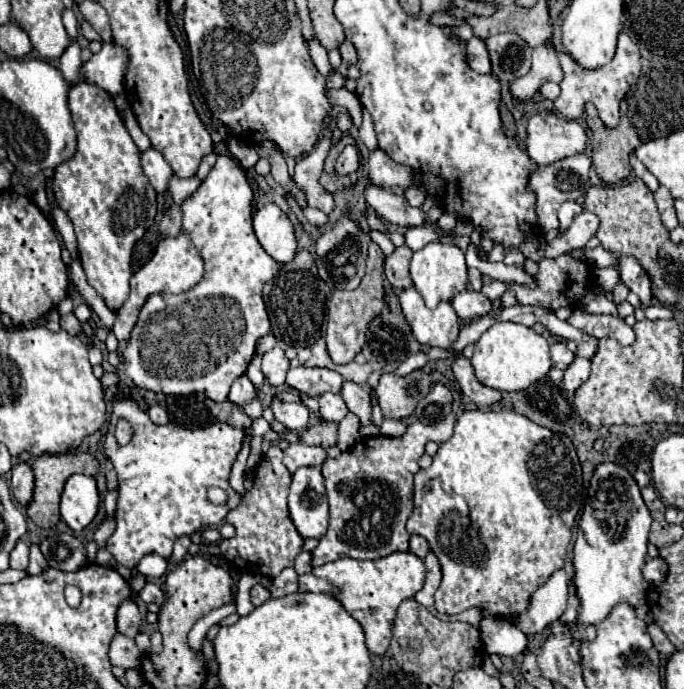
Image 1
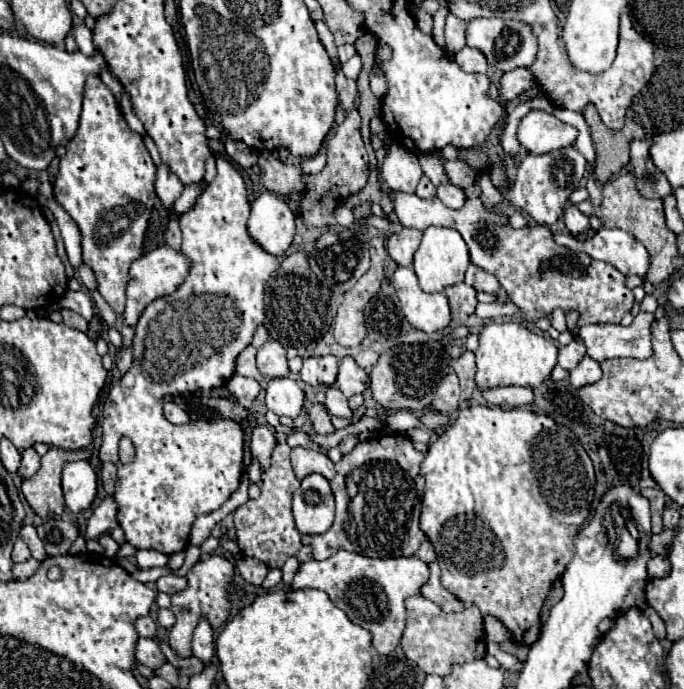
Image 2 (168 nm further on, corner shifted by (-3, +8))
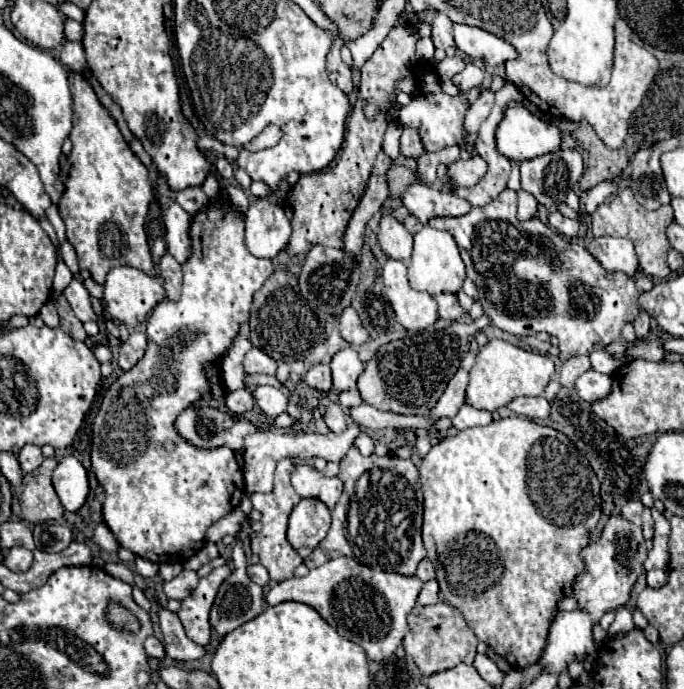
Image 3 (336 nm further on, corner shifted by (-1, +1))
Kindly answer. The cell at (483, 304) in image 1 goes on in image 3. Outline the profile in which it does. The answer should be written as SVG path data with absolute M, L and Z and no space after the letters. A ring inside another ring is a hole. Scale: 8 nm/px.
M442 293L442 295L436 295L434 299L436 299L436 303L438 303L438 315L440 315L442 319L458 321L458 319L462 319L462 317L466 315L464 309L460 307L456 295L452 295L452 293Z

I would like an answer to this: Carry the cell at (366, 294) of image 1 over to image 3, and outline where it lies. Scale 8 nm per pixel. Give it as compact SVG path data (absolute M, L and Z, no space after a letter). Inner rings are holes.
M346 307L340 315L340 335L354 347L368 341L368 331L362 327L362 321L352 307Z

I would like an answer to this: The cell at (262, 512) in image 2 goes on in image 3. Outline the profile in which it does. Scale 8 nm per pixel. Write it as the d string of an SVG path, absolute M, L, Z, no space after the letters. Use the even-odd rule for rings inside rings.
M282 459L276 465L276 479L274 479L274 491L272 493L252 493L250 495L252 507L262 513L262 531L250 533L250 547L252 547L252 553L260 557L260 563L268 569L270 579L274 579L274 581L290 579L294 575L294 569L302 563L302 557L292 549L292 545L286 539L288 515L300 503L300 495L296 495L294 487L290 485L292 463L294 463L292 459Z

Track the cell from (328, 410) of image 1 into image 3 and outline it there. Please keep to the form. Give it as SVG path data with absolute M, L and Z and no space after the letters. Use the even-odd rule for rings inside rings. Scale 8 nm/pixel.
M338 403L328 405L328 409L324 413L324 421L332 433L344 433L346 431L346 413L342 411L342 407Z

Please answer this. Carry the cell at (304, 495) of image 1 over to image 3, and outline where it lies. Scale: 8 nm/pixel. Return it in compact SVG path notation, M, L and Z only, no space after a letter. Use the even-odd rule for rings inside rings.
M302 499L288 523L288 543L294 549L314 549L330 529L330 511L320 499Z

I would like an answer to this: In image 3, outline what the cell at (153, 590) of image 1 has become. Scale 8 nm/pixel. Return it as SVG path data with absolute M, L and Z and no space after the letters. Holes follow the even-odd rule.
M182 569L180 575L176 575L172 581L164 583L164 593L168 599L186 599L194 589L196 589L196 583L198 583L198 575L196 571L188 571L188 569Z

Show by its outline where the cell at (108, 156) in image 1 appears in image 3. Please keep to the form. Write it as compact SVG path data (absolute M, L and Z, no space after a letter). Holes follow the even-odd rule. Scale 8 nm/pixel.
M68 73L72 83L72 153L68 155L70 171L66 191L58 203L66 223L66 239L78 255L80 269L88 269L92 279L104 285L110 269L130 265L156 275L144 219L154 199L154 189L146 167L132 153L110 113L100 105L90 83L80 73Z

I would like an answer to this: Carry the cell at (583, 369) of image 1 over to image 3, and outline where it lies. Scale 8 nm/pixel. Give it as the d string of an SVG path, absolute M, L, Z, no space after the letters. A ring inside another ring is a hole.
M590 369L578 377L574 389L584 401L596 403L596 401L600 401L612 393L612 377Z

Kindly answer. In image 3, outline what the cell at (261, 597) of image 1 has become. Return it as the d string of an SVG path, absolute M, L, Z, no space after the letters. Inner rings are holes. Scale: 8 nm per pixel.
M258 563L258 565L250 565L250 567L248 567L248 575L250 575L250 579L252 579L254 583L258 583L260 587L268 585L268 581L270 581L266 567L260 565L260 563Z

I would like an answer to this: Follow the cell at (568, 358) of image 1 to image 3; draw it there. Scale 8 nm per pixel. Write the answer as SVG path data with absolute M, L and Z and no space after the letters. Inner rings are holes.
M578 355L578 357L570 357L564 365L562 365L562 371L560 371L560 383L568 389L574 387L576 379L588 371L592 365L590 365L590 359L586 355Z

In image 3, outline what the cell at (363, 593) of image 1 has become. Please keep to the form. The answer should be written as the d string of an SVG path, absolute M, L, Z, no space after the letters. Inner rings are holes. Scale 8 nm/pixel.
M338 557L310 569L306 577L290 577L272 585L266 595L266 603L280 605L284 601L298 601L308 605L316 609L342 637L364 647L368 659L382 661L396 651L408 633L406 615L414 609L422 585L424 583L416 577L372 571L350 557Z

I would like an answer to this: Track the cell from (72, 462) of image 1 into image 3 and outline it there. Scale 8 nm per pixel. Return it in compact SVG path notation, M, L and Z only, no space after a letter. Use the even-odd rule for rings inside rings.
M44 459L44 463L36 471L24 475L20 493L18 487L14 489L16 497L20 497L22 515L30 523L62 519L64 507L56 497L56 491L50 481L54 467L56 467L56 459Z

